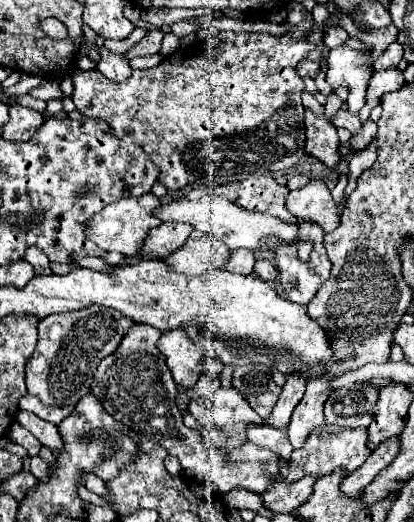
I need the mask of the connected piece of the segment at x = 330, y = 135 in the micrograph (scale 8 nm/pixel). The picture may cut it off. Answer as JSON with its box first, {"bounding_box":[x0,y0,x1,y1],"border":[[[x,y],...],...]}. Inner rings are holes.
{"bounding_box":[305,109,339,169],"border":[[[305,109],[305,129],[307,129],[305,151],[321,159],[329,169],[337,169],[339,137],[335,125],[327,119],[327,115],[317,115],[311,109]]]}

